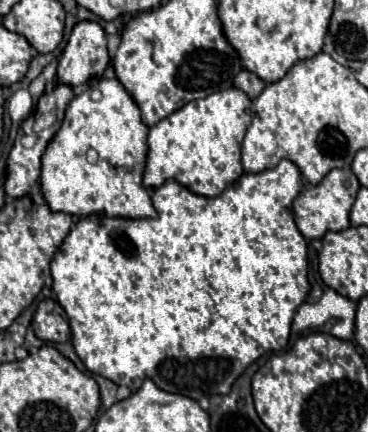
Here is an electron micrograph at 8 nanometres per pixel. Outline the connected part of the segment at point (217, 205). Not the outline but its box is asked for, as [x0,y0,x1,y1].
[52,160,310,400]

